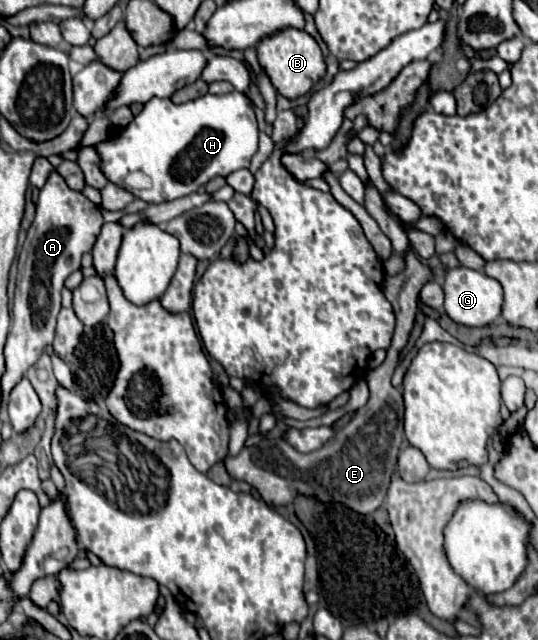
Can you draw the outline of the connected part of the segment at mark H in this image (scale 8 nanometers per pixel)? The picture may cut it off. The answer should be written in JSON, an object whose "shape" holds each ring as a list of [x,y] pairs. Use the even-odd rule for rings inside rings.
{"shape":[[[230,92],[218,96],[206,94],[198,100],[190,100],[184,104],[174,104],[170,98],[154,96],[150,102],[144,104],[142,112],[134,116],[134,120],[126,128],[112,132],[104,142],[98,142],[94,148],[102,160],[100,168],[108,178],[108,182],[124,188],[126,184],[124,178],[128,174],[142,172],[144,176],[148,176],[150,188],[126,188],[126,190],[148,204],[160,204],[196,192],[214,176],[228,176],[236,170],[248,168],[250,158],[258,150],[258,124],[252,110],[252,102],[242,92]]]}

